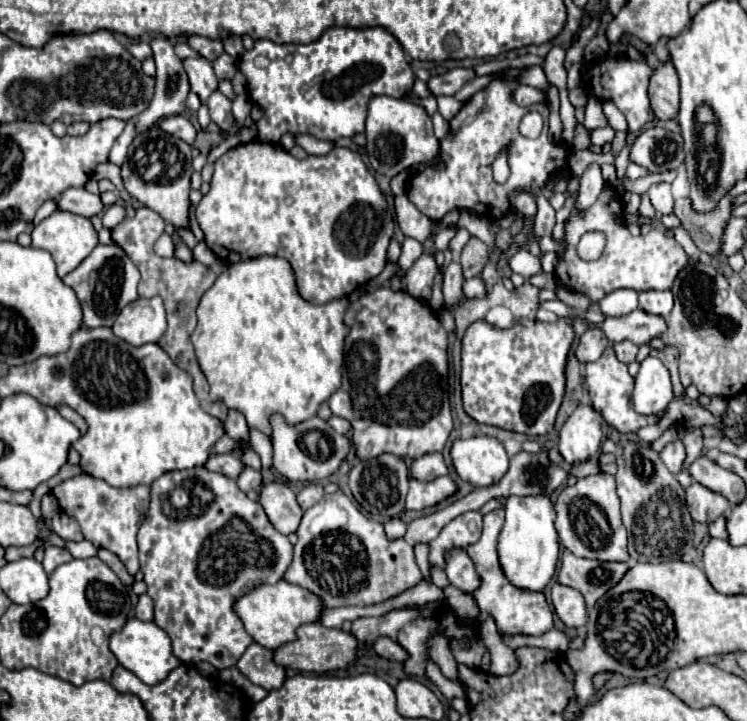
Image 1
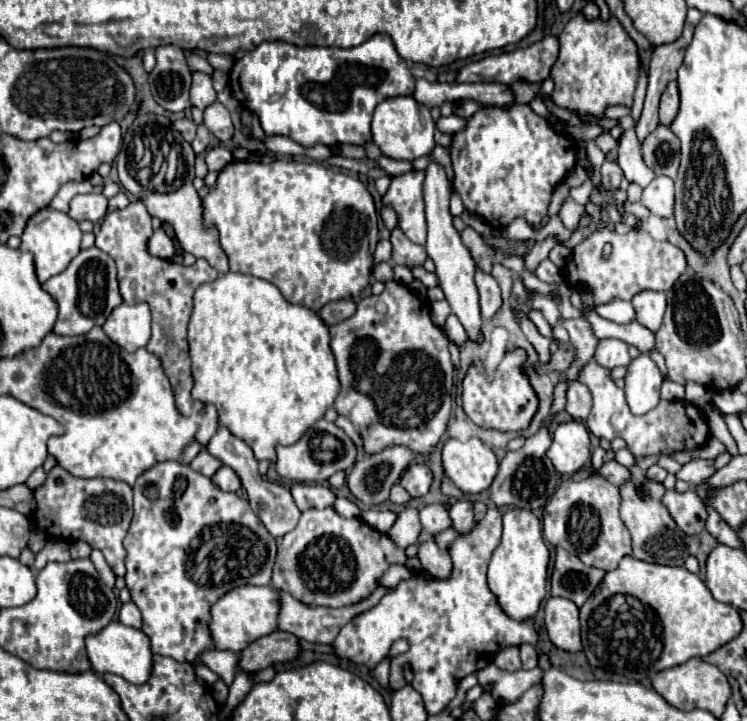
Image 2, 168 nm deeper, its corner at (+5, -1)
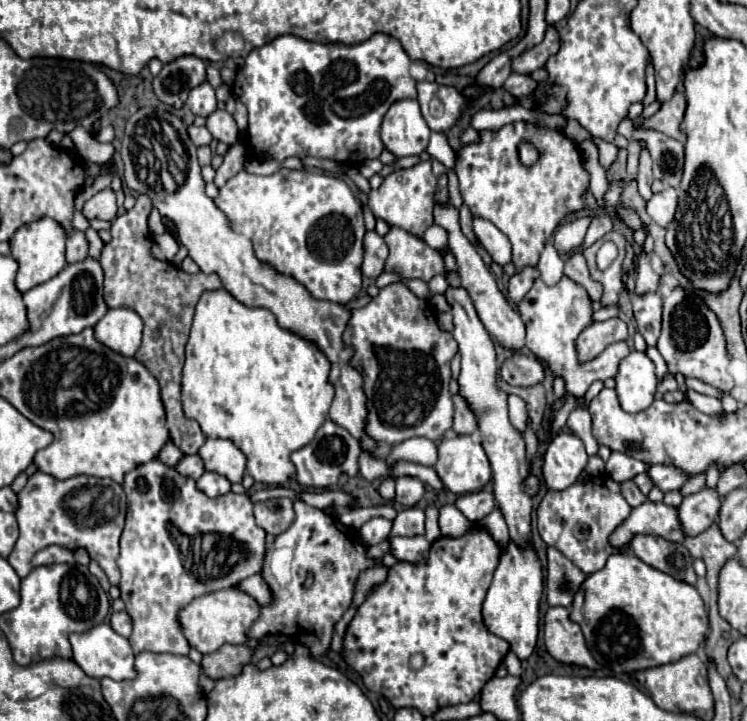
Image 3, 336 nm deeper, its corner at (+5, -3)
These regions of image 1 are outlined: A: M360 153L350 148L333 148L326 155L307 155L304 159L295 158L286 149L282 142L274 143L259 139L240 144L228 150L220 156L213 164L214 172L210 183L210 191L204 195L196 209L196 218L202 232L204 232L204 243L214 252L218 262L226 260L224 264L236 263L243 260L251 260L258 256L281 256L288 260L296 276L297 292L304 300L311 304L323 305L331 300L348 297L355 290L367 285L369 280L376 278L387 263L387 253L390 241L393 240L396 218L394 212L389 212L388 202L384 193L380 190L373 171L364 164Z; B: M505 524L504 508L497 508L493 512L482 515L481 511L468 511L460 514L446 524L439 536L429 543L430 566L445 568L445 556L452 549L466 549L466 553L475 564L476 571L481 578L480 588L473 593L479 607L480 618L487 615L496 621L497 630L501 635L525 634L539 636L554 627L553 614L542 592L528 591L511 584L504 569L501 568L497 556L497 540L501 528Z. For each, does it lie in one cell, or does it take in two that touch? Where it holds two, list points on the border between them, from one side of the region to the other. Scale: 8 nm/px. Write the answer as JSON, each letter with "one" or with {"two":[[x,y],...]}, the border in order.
{"A":"one","B":{"two":[[483,516],[479,537],[465,548]]}}

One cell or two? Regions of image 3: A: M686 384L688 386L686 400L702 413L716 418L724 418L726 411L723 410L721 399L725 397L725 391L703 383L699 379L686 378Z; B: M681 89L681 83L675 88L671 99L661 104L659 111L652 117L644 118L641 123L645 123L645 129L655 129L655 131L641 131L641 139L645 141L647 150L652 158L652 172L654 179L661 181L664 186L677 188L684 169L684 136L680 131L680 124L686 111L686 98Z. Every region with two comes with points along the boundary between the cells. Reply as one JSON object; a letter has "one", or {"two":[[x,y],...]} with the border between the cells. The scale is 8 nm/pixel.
{"A":{"two":[[688,390],[691,389],[714,396],[720,400]]},"B":{"two":[[655,131],[660,130],[668,136],[683,142]]}}

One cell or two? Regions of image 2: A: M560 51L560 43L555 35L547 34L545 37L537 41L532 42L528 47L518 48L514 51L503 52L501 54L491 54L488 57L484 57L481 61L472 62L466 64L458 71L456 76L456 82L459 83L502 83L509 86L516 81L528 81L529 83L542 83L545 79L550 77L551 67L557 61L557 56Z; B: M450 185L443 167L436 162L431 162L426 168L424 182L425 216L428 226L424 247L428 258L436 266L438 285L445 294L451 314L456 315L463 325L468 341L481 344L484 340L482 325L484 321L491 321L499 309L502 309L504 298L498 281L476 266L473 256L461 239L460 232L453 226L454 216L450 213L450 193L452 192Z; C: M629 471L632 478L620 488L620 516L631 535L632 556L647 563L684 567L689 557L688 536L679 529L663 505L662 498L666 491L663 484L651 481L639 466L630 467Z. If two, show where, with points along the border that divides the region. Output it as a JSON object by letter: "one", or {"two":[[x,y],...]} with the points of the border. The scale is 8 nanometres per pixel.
{"A":"one","B":{"two":[[476,266],[473,279],[477,290],[479,311],[484,320]]},"C":"one"}

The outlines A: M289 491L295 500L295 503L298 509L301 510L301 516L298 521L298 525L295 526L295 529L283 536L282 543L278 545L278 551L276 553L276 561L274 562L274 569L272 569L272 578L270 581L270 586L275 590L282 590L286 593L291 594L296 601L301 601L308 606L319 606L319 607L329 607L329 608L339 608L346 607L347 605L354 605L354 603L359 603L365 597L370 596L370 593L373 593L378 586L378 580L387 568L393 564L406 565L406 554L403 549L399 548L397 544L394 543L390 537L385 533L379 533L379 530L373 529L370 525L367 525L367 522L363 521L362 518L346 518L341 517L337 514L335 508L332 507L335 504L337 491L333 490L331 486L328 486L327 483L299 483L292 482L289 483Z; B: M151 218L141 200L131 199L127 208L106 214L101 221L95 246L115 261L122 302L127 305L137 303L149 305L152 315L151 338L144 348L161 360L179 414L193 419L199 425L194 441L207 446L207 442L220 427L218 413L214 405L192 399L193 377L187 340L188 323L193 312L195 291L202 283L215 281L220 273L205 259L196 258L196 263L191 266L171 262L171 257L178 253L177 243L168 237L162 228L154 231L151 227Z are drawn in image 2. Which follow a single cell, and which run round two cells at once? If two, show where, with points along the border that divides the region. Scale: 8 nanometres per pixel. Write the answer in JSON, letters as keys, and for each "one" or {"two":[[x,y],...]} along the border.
{"A":{"two":[[331,506],[327,505],[323,508],[311,507],[301,511]]},"B":{"two":[[154,231],[146,242],[148,251],[155,256],[169,260]]}}

